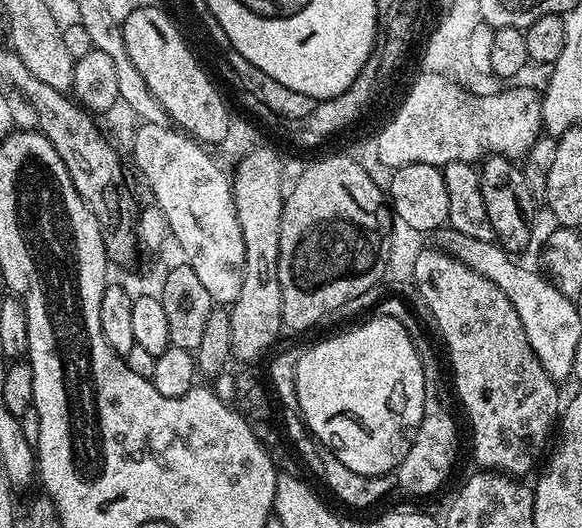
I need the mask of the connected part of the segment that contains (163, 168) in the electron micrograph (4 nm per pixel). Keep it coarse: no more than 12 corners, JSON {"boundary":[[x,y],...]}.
{"boundary":[[144,122],[129,151],[212,303],[241,293],[231,178]]}

